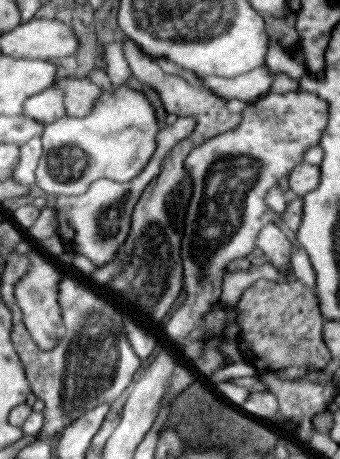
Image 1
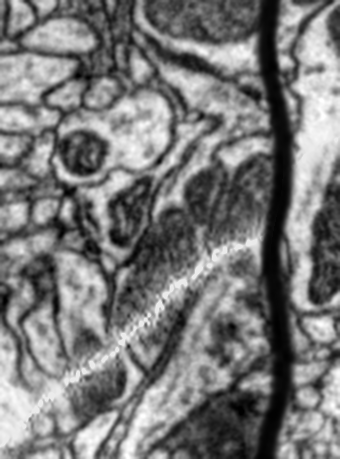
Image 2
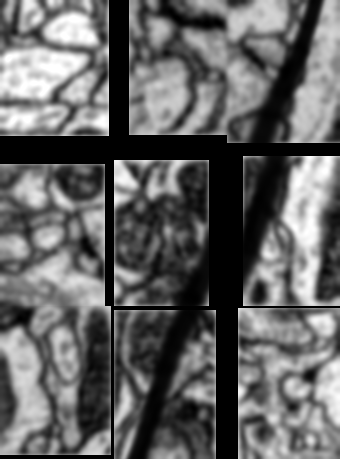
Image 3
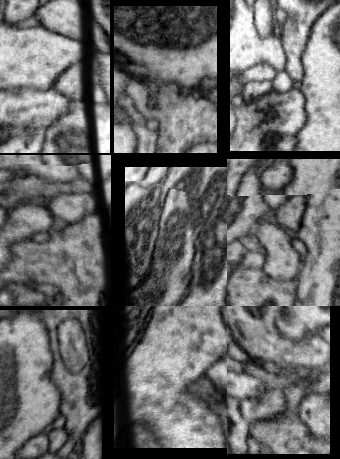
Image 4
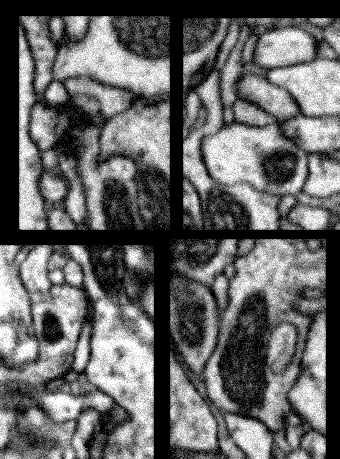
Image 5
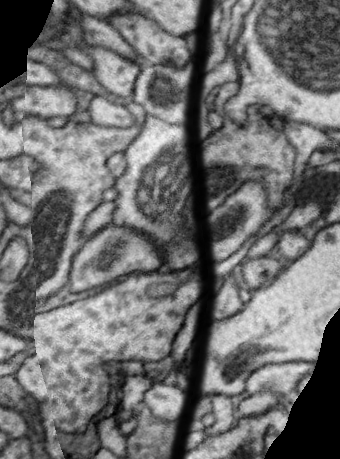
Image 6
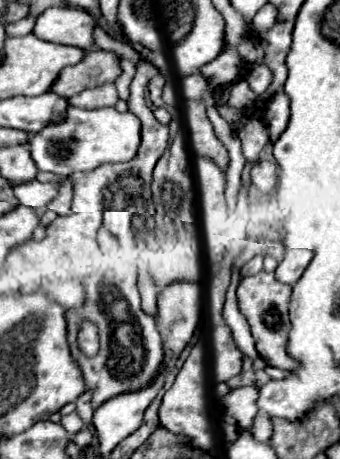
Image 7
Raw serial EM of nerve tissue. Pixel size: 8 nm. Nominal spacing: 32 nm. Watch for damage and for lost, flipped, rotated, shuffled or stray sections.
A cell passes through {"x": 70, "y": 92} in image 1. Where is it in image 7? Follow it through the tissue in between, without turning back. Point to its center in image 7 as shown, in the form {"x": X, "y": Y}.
{"x": 100, "y": 96}

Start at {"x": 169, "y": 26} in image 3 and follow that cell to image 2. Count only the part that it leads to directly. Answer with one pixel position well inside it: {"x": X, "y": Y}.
{"x": 140, "y": 69}

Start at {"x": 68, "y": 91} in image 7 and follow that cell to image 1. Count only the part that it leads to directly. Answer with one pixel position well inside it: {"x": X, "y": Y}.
{"x": 48, "y": 108}

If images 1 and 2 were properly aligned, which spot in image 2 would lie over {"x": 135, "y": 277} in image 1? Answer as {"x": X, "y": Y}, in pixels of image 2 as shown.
{"x": 154, "y": 268}

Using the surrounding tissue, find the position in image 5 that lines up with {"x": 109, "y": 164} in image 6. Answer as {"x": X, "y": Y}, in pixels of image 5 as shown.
{"x": 250, "y": 250}

